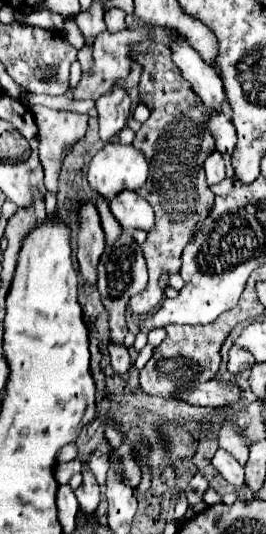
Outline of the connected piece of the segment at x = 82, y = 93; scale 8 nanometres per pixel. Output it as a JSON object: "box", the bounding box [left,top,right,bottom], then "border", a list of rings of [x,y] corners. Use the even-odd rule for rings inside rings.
{"box":[71,29,153,101],"border":[[[125,29],[119,33],[103,31],[101,35],[97,35],[97,39],[93,41],[93,69],[89,73],[81,73],[81,81],[73,89],[71,99],[93,99],[93,101],[97,101],[99,97],[109,93],[115,83],[123,81],[129,75],[129,69],[133,65],[133,61],[129,59],[129,47],[133,43],[151,41],[151,39],[153,39],[153,33],[149,29],[137,29],[137,31]]]}

